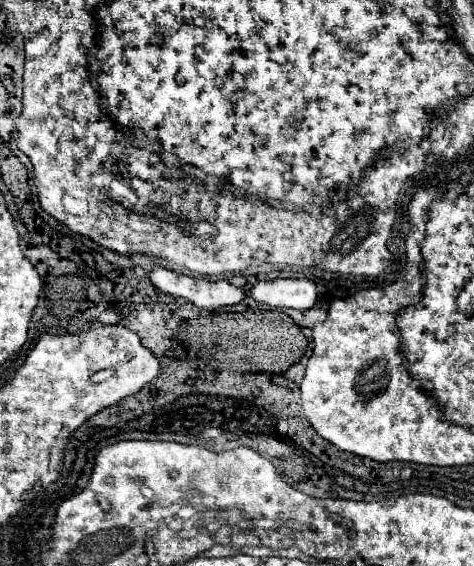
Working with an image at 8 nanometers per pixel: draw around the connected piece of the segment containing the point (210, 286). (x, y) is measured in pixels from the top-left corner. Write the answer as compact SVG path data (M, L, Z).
M155 265L149 271L149 279L163 293L173 295L173 297L183 297L191 301L193 305L209 309L209 311L217 307L225 307L225 305L237 305L245 297L245 291L231 285L229 281L197 279L197 277L175 273L159 265Z

